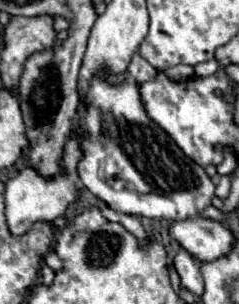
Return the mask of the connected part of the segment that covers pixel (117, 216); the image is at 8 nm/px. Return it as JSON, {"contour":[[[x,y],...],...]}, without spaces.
{"contour":[[[103,206],[103,214],[109,218],[109,221],[120,223],[128,231],[135,235],[139,239],[142,248],[147,247],[147,245],[143,242],[143,238],[145,237],[145,230],[139,218],[137,219],[136,216],[115,212],[115,210],[111,210],[109,206]]]}

